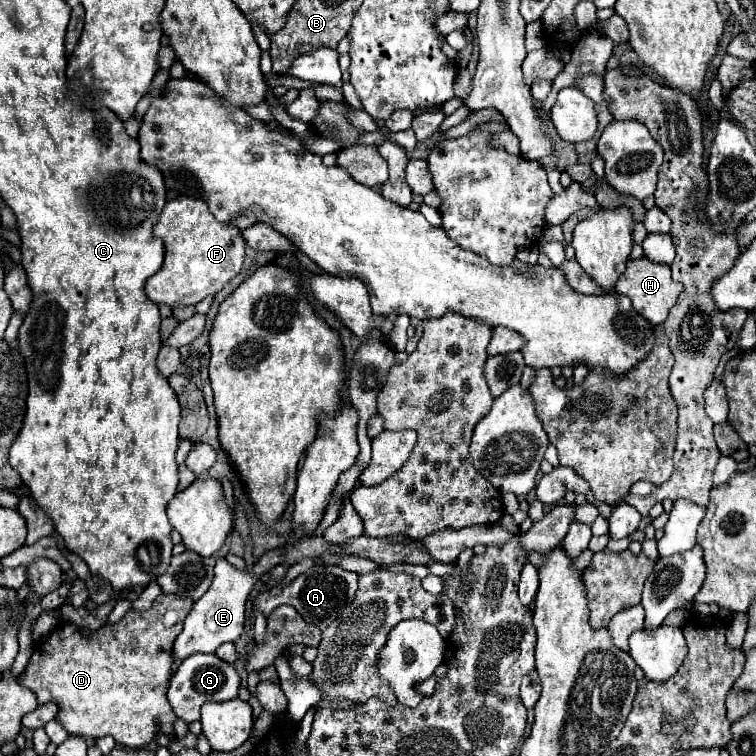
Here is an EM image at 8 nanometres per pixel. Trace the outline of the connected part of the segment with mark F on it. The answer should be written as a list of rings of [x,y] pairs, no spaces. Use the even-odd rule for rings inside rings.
[[[178,195],[168,201],[154,225],[154,235],[164,241],[166,257],[162,269],[146,281],[146,295],[158,305],[196,305],[204,297],[216,295],[242,269],[246,241],[242,239],[240,229],[216,221],[202,199]]]

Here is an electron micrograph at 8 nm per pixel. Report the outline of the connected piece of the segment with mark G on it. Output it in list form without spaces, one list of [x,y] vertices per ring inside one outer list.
[[[194,653],[182,661],[182,665],[176,669],[174,677],[170,679],[168,687],[168,701],[174,709],[174,713],[184,721],[184,723],[194,723],[200,721],[200,707],[202,703],[208,701],[230,701],[238,697],[240,689],[240,675],[236,669],[218,659],[214,653]]]

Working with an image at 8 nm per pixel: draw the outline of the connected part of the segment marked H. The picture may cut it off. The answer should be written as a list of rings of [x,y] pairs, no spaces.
[[[646,257],[636,259],[636,261],[628,261],[628,267],[626,267],[624,275],[618,279],[618,283],[616,283],[614,289],[616,289],[618,293],[630,297],[632,307],[634,307],[644,319],[648,319],[652,325],[664,323],[670,307],[676,303],[678,295],[684,291],[684,287],[672,279],[668,265],[652,263],[652,261],[646,259]]]

